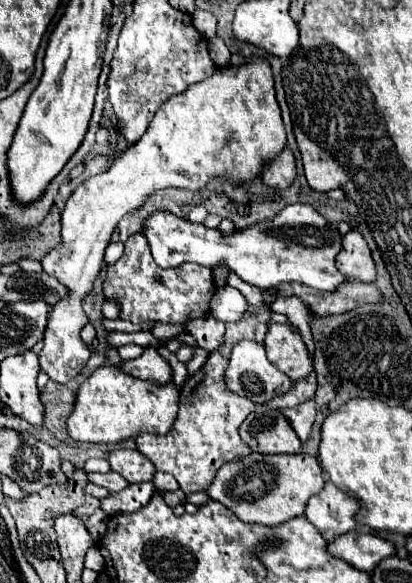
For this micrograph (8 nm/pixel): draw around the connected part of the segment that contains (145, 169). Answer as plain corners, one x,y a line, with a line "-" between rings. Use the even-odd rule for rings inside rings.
254,58
238,68
230,66
228,70
216,70
214,76
206,78
204,82
192,84
190,88
186,88
186,92
170,96
156,112
146,134
136,144
132,144
116,162
112,162
112,166
106,172
92,176
84,184
80,184
64,206
62,230
60,230
62,242
56,248
52,248
40,262
50,276
62,280
62,284
70,288
70,296
68,300
62,300
58,306
54,306
48,316
48,326
44,332
44,348
40,352
40,370
46,372
54,382
68,382
74,376
78,376
80,370
86,366
90,350
82,342
80,330
88,320
80,306
80,300
84,298
86,292
92,290
98,272
104,266
104,250
110,242
112,230
126,212
138,208
146,200
146,196
150,196
150,192
162,188
202,190
214,178
222,178
232,186
248,184
254,178
258,178
264,172
264,168
284,148
286,148
286,132
274,96
274,78
270,64
262,58

